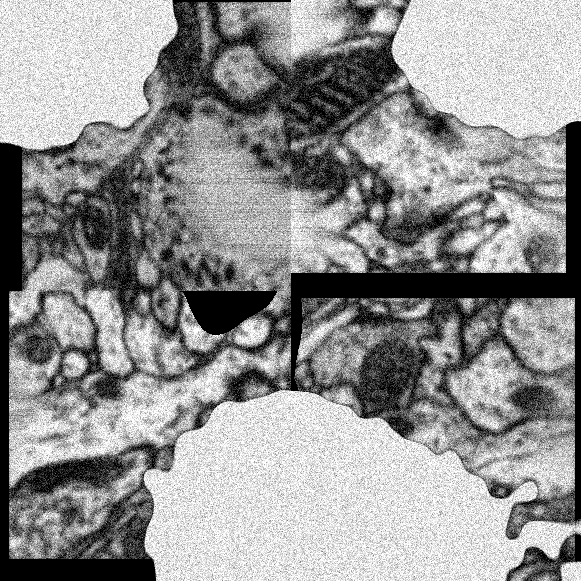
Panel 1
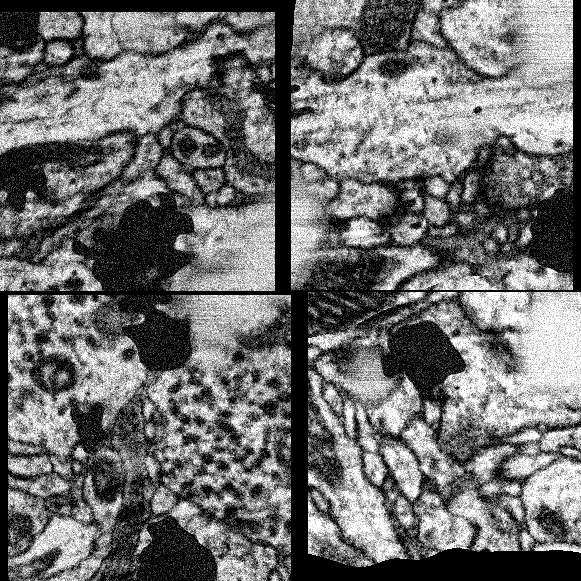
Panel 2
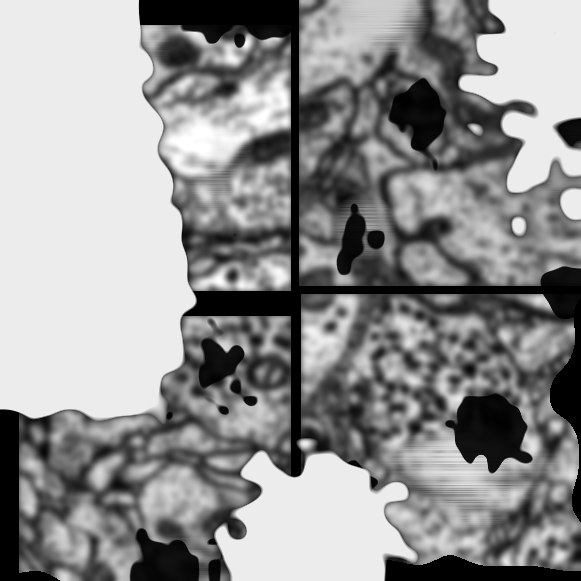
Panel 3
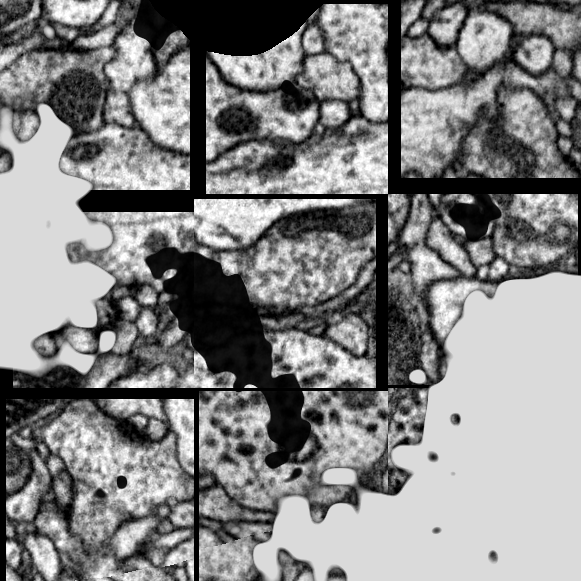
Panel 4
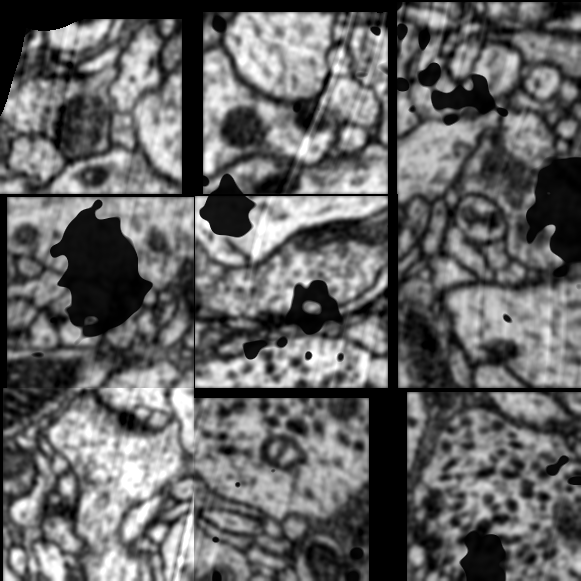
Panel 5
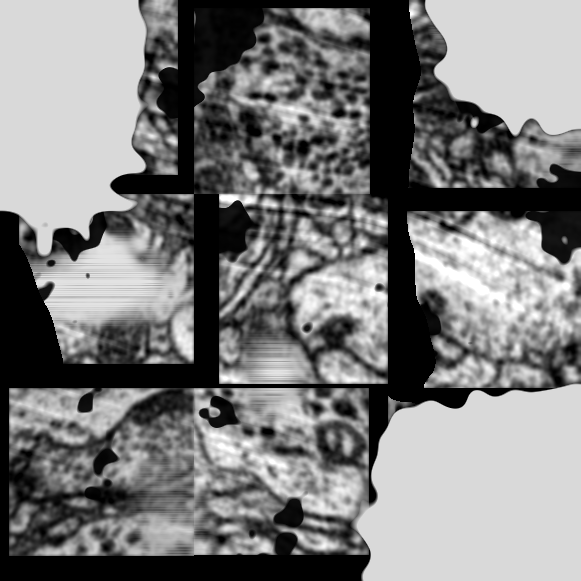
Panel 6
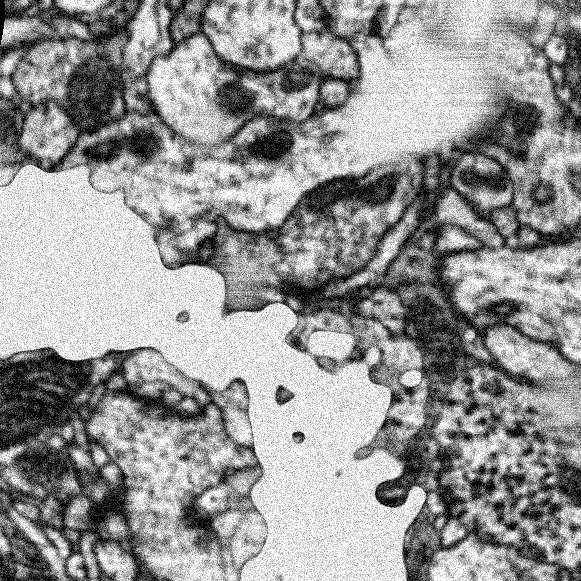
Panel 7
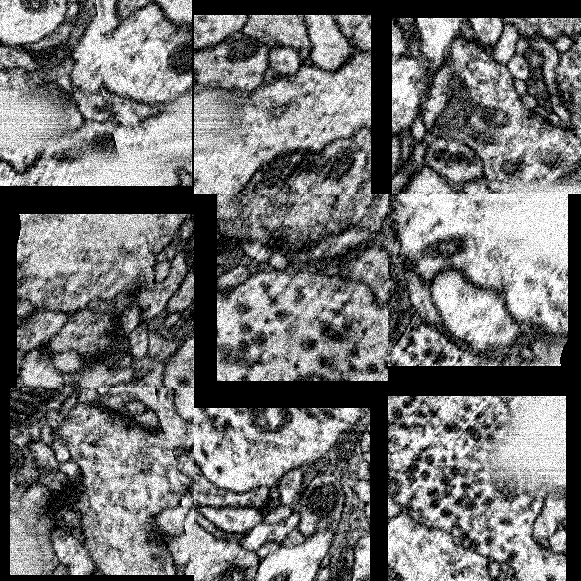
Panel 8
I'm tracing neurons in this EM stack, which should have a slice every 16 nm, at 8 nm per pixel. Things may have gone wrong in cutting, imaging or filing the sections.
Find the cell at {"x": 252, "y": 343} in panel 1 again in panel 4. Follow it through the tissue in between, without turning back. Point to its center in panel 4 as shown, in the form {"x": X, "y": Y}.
{"x": 536, "y": 53}

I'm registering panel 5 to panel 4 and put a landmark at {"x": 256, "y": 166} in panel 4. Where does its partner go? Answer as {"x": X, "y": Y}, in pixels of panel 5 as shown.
{"x": 255, "y": 188}

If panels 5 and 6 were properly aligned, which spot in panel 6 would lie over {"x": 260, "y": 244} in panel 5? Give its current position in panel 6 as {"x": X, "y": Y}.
{"x": 105, "y": 423}

